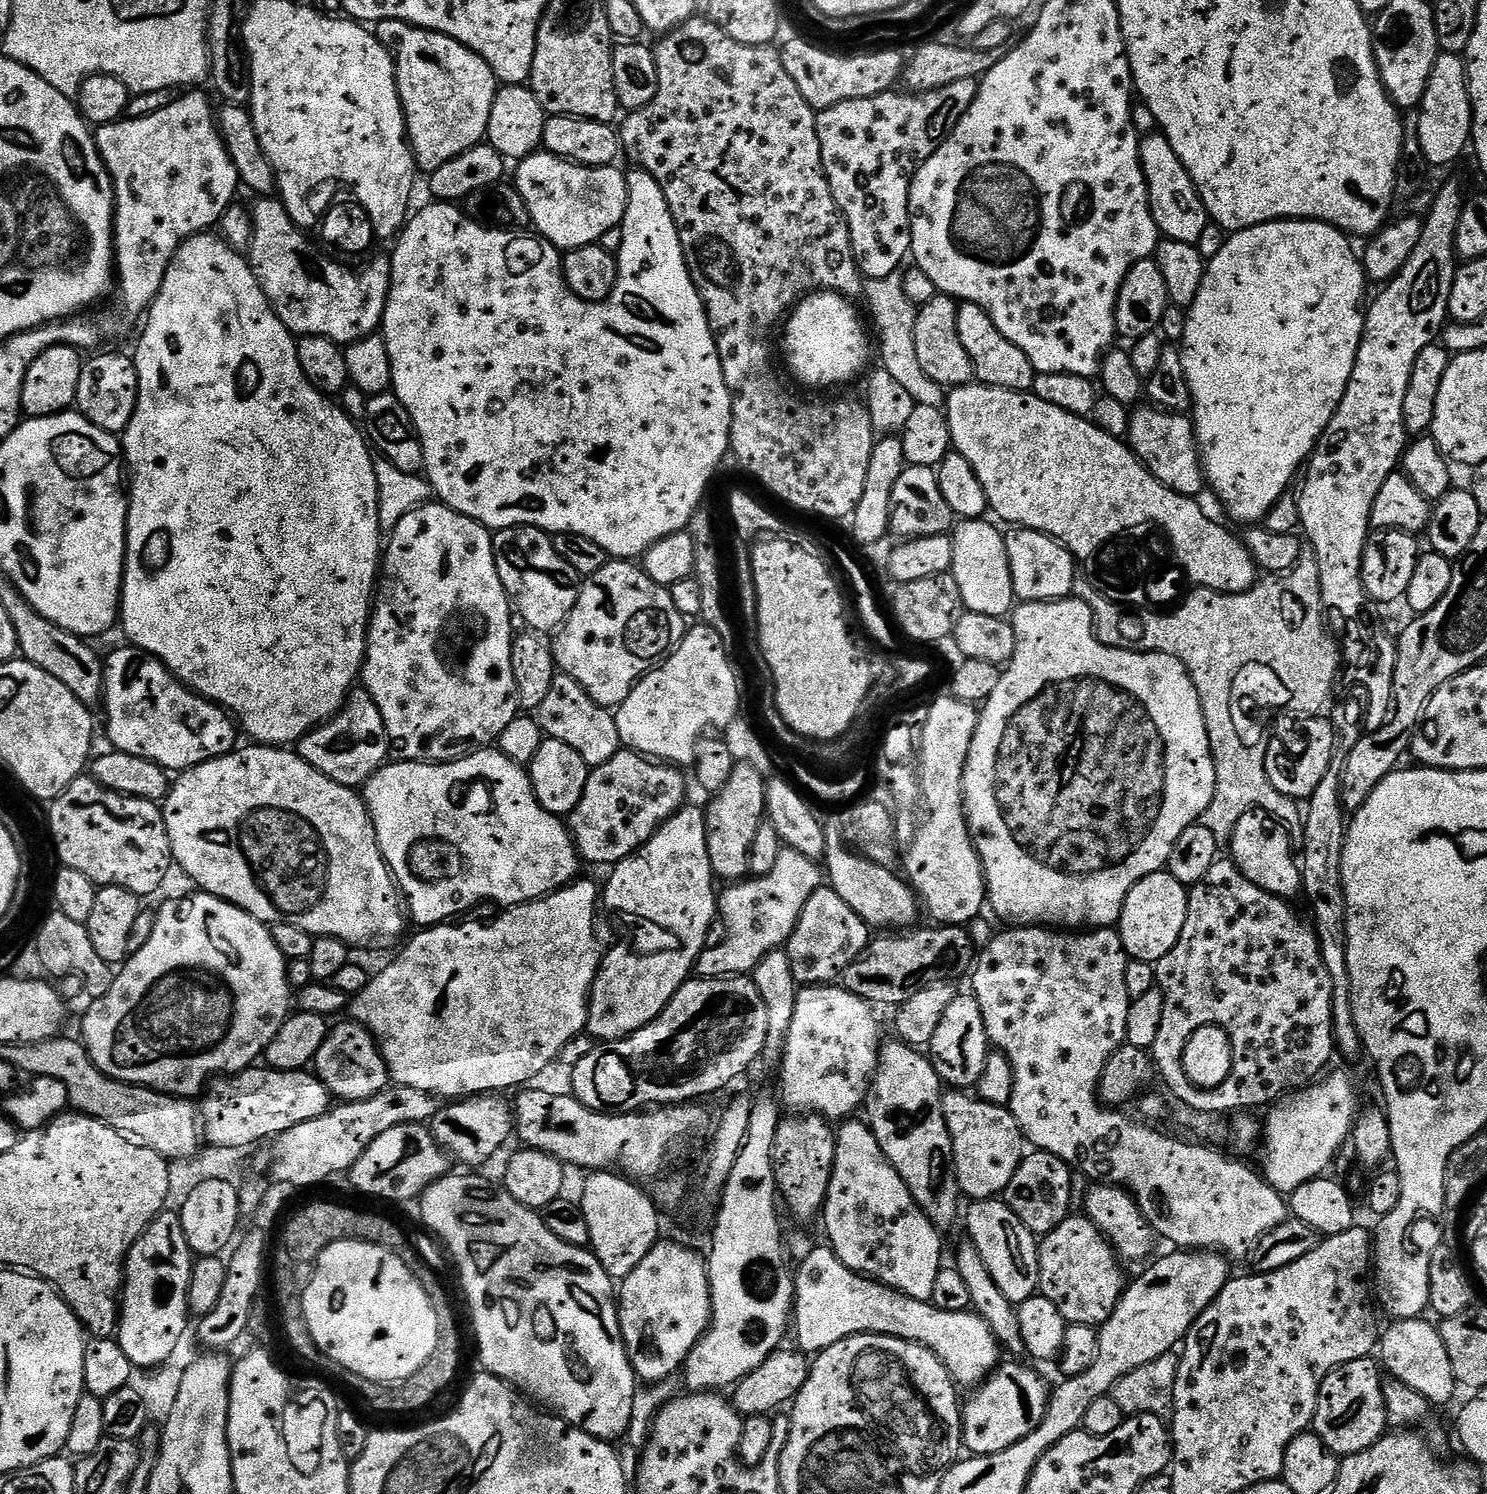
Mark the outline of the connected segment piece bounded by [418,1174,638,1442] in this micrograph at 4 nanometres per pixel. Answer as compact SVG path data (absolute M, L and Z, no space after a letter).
M449 1174L443 1176L441 1180L436 1180L424 1191L423 1196L419 1197L418 1205L420 1204L420 1216L424 1219L425 1226L434 1235L444 1239L444 1244L448 1247L448 1252L452 1255L457 1270L460 1271L460 1284L464 1287L464 1296L468 1299L469 1310L472 1311L472 1328L476 1331L476 1344L480 1347L480 1360L484 1363L481 1364L483 1371L491 1372L500 1380L507 1380L525 1397L531 1398L537 1405L545 1404L545 1406L540 1406L551 1410L571 1427L580 1428L594 1438L616 1442L619 1436L620 1439L627 1437L630 1418L634 1410L634 1398L638 1391L638 1381L622 1338L618 1296L614 1291L614 1282L606 1274L606 1270L602 1270L598 1258L587 1247L572 1245L558 1238L558 1235L552 1234L543 1224L539 1211L518 1202L508 1193L508 1189L499 1183L491 1184L490 1181L483 1180L480 1174L468 1175L472 1176Z

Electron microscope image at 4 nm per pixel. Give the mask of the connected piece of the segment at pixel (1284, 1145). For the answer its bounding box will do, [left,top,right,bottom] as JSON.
[1262,1072,1358,1194]

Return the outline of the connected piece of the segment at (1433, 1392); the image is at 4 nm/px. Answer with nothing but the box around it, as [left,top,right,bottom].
[1378,1318,1458,1406]

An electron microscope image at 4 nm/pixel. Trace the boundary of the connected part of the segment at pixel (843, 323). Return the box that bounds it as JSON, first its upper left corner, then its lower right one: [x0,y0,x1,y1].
[784,292,874,388]

